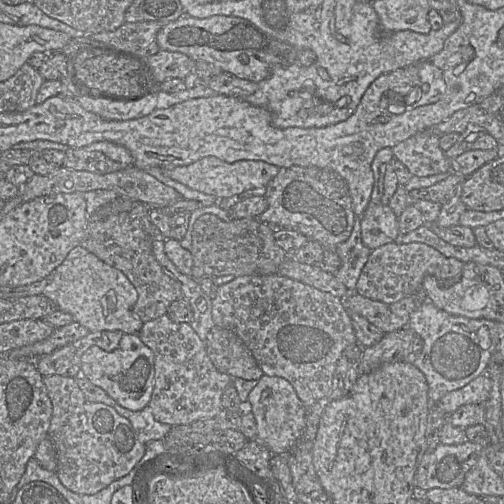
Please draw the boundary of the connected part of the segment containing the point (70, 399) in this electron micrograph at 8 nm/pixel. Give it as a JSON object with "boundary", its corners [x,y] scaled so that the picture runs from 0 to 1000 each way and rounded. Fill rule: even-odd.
{"boundary":[[[95,744],[85,760],[103,800],[95,867],[111,895],[111,938],[133,970],[190,980],[250,944],[284,909],[290,883],[278,877],[258,835],[210,802],[175,796],[147,748]]]}

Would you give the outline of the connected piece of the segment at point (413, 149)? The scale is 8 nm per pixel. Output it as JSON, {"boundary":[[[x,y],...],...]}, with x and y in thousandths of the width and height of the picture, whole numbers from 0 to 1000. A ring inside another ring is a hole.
{"boundary":[[[837,260],[780,292],[780,308],[817,347],[849,351],[895,339],[895,317],[871,290],[873,272]]]}

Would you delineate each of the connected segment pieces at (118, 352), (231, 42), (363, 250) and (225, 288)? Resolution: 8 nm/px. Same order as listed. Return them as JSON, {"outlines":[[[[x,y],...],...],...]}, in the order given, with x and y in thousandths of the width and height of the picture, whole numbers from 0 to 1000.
{"outlines":[[[[246,663],[222,698],[192,687],[175,690],[161,706],[159,726],[159,742],[210,776],[238,806],[276,815],[296,804],[306,770],[306,702],[274,665]]],[[[361,30],[323,50],[312,67],[312,85],[319,99],[363,105],[387,123],[407,121],[433,141],[508,165],[528,157],[546,133],[615,129],[625,119],[619,101],[587,97],[538,73],[494,40],[464,32],[425,30],[395,38]]],[[[704,431],[694,470],[675,482],[665,498],[677,514],[677,528],[663,544],[665,550],[679,558],[692,577],[706,579],[708,558],[738,500],[718,480],[716,433]]],[[[554,544],[472,548],[433,567],[421,593],[421,633],[427,645],[462,657],[486,681],[522,742],[573,756],[605,812],[625,798],[647,796],[679,698],[708,681],[694,627],[675,591]]]]}

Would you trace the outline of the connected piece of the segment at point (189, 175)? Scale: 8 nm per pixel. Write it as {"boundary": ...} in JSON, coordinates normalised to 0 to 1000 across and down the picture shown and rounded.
{"boundary":[[[413,310],[367,329],[321,329],[325,343],[367,369],[427,389],[437,397],[464,397],[480,381],[498,375],[526,375],[550,347],[556,333],[510,317],[478,317],[452,323],[425,310]]]}

